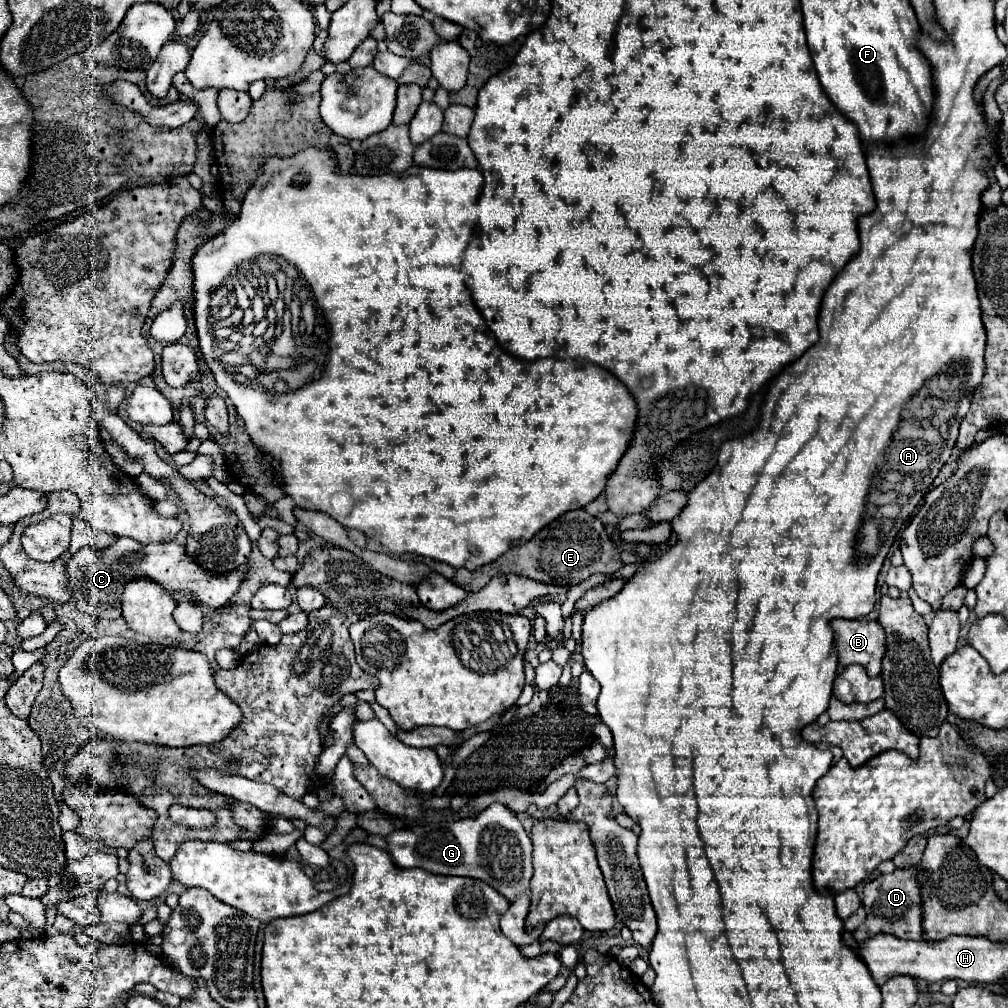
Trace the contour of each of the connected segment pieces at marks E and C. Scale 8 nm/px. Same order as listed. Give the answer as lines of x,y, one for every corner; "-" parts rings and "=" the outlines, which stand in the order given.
570,510
562,516
558,516
554,522
550,522
546,528
542,528
534,538
530,538
526,544
510,548
504,556
500,556
496,562
490,562
474,572
468,572
466,568
456,570
454,582
464,588
466,592
480,590
488,580
496,574
514,572
528,576
532,580
540,580
546,584
556,586
574,586
590,578
592,574
614,574
622,568
620,554
616,544
610,540
608,532
604,530
602,522
594,516
590,516
586,510
=
118,538
116,544
104,550
102,558
96,556
94,550
82,548
68,560
68,574
70,574
70,588
78,610
98,616
98,618
120,618
120,596
122,588
138,578
146,576
160,586
164,586
172,596
178,590
190,592
200,604
208,608
222,608
226,606
232,596
238,592
240,584
246,580
248,568
236,568
236,572
224,572
224,576
212,576
206,568
200,568
190,556
184,552
184,544
176,542
160,542
160,544
140,544
130,538

